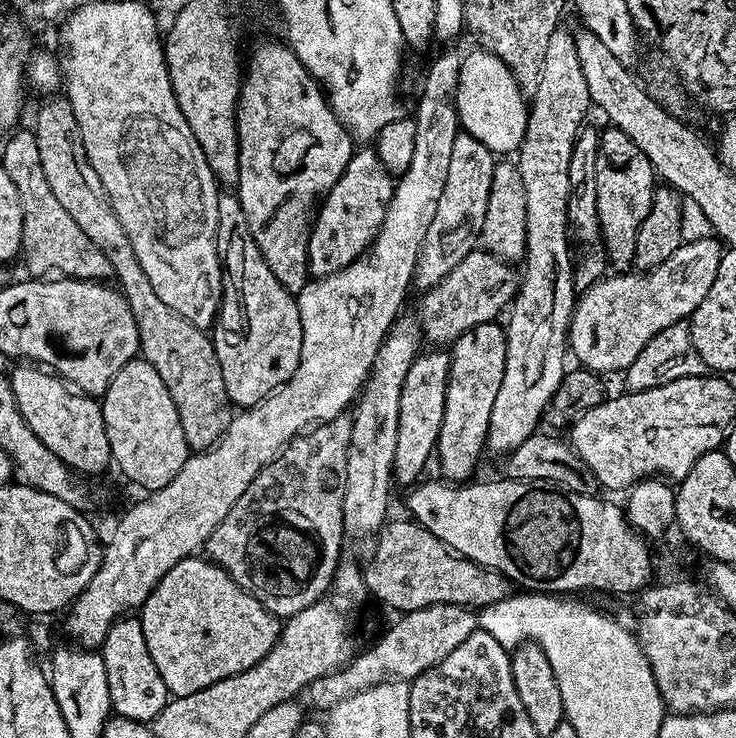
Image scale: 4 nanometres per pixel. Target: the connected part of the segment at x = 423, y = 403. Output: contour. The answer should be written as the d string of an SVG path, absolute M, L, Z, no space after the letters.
M424 350L414 358L410 370L406 370L406 382L402 382L402 398L398 398L398 442L394 445L392 467L397 485L415 485L421 479L420 471L427 466L428 459L433 459L438 434L442 430L442 414L446 414L446 386L451 361L447 351Z

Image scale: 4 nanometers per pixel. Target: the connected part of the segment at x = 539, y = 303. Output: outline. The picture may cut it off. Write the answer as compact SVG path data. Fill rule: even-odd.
M557 26L554 34L550 34L550 42L546 45L546 58L542 62L542 78L538 82L538 90L530 97L530 107L528 109L528 125L526 134L518 149L518 167L522 174L522 186L526 186L526 250L522 261L522 279L518 284L516 299L510 305L510 311L506 319L506 374L502 374L502 386L498 386L498 398L494 398L494 410L490 410L490 426L488 427L487 451L497 452L500 458L507 457L508 453L515 448L522 446L526 438L530 438L537 431L536 427L541 427L542 417L548 408L549 402L554 398L558 386L562 382L566 365L564 365L564 352L566 356L566 345L568 343L568 326L572 321L572 312L576 309L578 299L578 289L574 283L574 252L568 249L570 244L570 225L568 223L568 199L570 198L570 158L574 150L574 142L578 138L581 128L585 127L588 116L588 108L592 104L590 90L586 90L586 77L582 74L582 62L578 62L578 46L576 45L575 35L567 32L564 26Z

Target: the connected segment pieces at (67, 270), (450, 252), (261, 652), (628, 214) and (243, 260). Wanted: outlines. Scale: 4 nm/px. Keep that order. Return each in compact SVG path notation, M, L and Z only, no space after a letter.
M17 130L3 141L4 160L2 166L10 174L10 182L18 186L24 210L22 230L22 261L28 267L27 275L32 278L59 280L95 280L104 282L112 276L110 258L82 234L78 222L70 218L58 202L50 182L46 182L46 173L42 171L42 157L38 154L38 142L35 131Z
M457 131L454 150L450 153L450 167L446 169L446 187L442 198L438 198L438 210L434 210L434 222L426 230L422 250L418 254L413 285L420 290L438 286L462 258L466 258L477 247L482 222L486 219L486 202L490 202L490 182L494 179L497 157L478 138L469 132Z
M200 554L188 556L182 562L178 562L178 566L166 570L162 582L158 582L158 586L152 591L150 598L146 598L144 607L139 609L138 619L142 626L142 634L146 634L146 650L150 650L150 658L154 658L154 666L158 666L158 674L162 674L162 682L166 682L169 693L173 697L200 692L203 688L209 688L211 684L222 682L226 678L238 675L239 672L245 672L248 668L253 668L274 646L282 627L281 621L272 613L267 612L262 606L262 602L258 602L249 592L238 587L230 578L230 574L226 574L226 570L222 570L218 565Z
M611 126L600 132L600 149L598 150L598 222L600 223L600 238L604 242L604 253L608 256L608 263L617 273L624 274L633 267L638 246L638 232L646 214L650 214L652 195L656 193L658 177L652 168L650 158L634 146L634 142L622 130Z
M222 194L218 198L218 226L220 236L228 236L228 245L222 248L222 267L224 274L224 298L220 302L220 313L211 329L210 337L217 352L218 363L222 368L226 394L237 409L253 408L258 402L265 400L271 392L281 388L298 370L298 362L302 358L302 318L298 314L296 296L274 278L274 270L262 258L262 250L254 242L250 234L250 226L246 214L242 214L240 198L236 194Z

